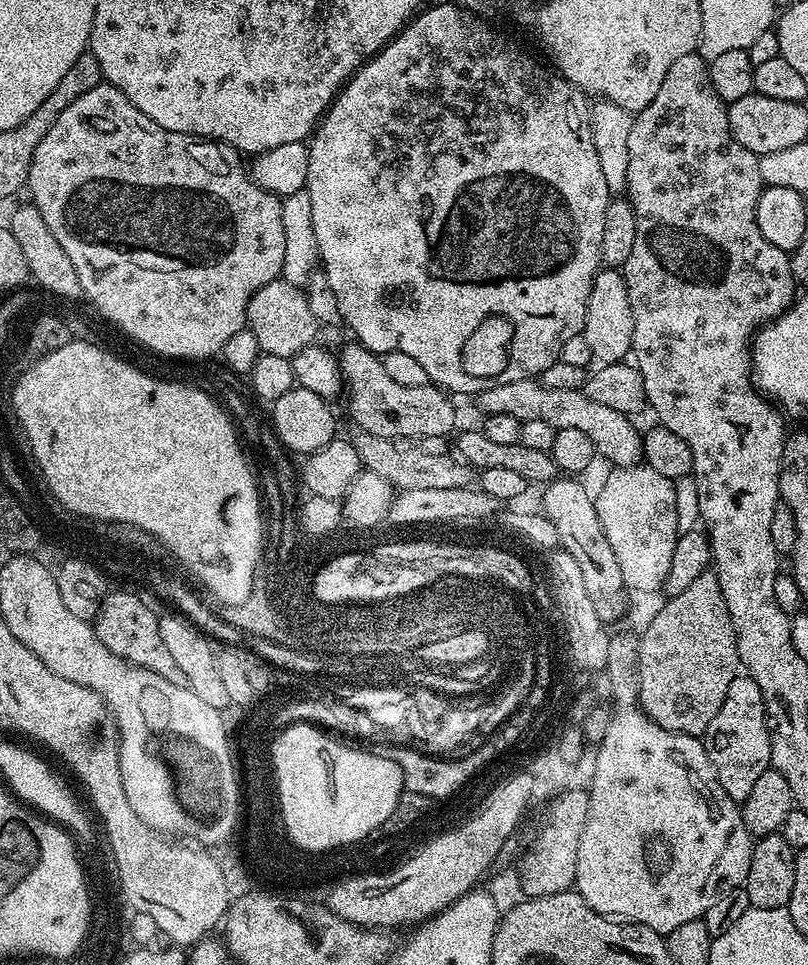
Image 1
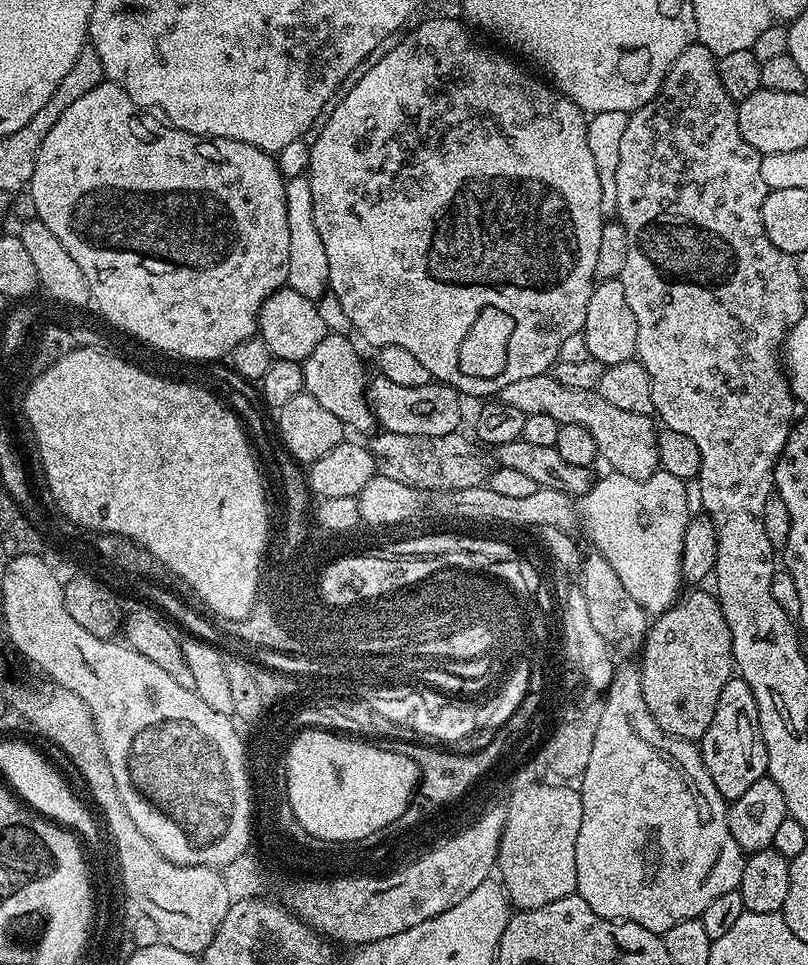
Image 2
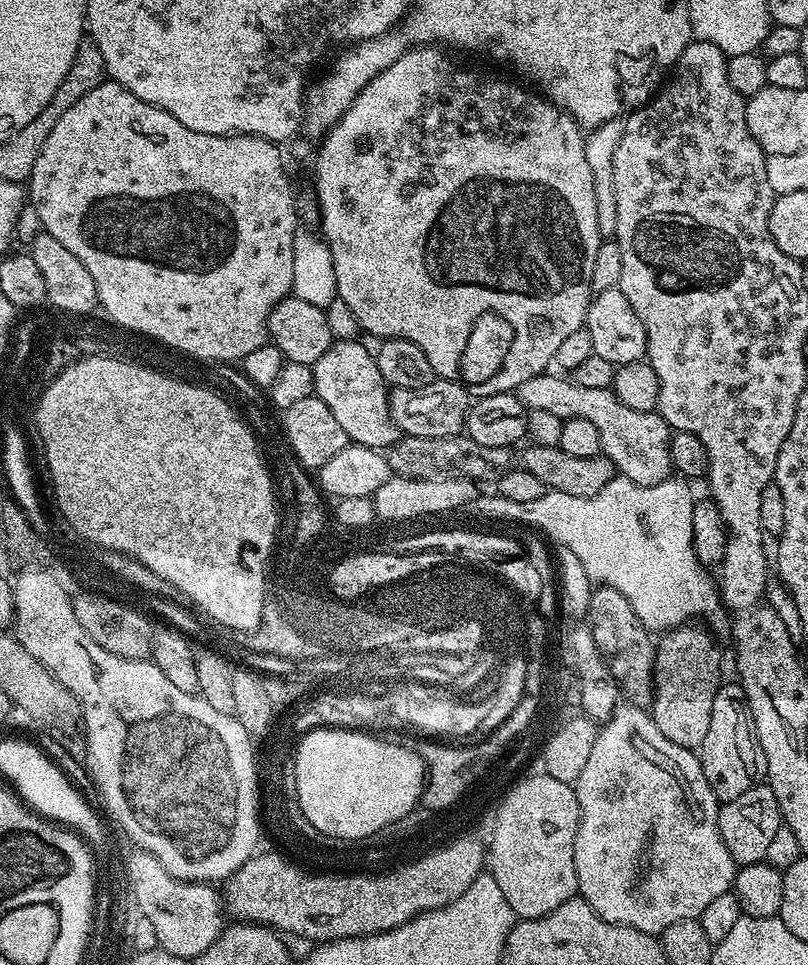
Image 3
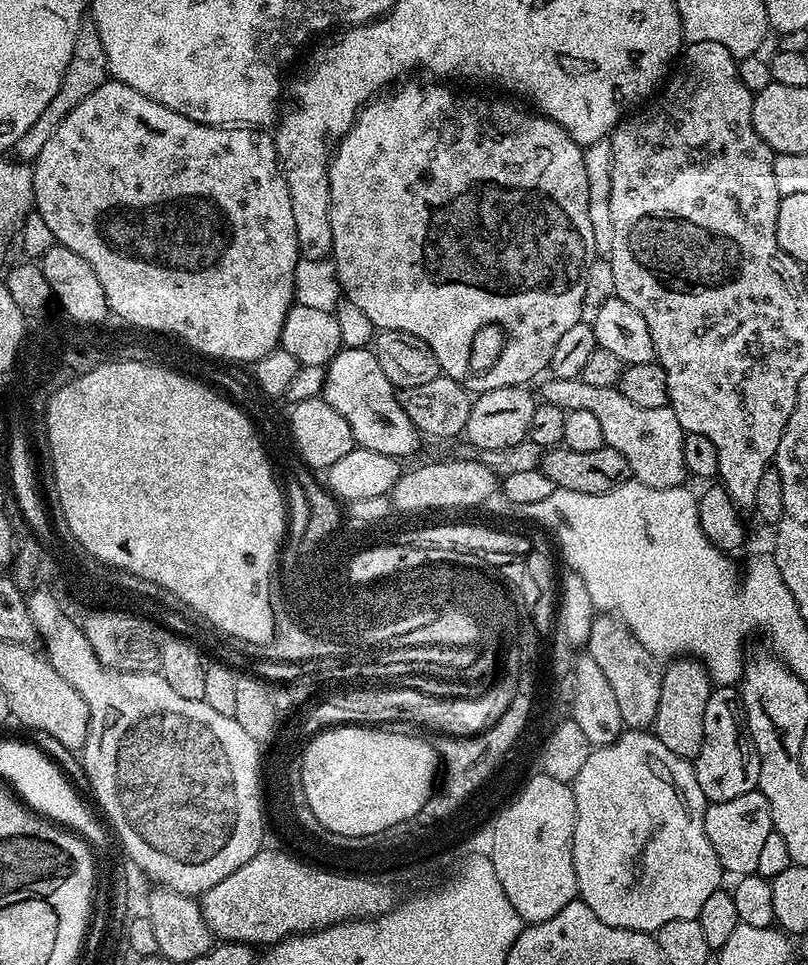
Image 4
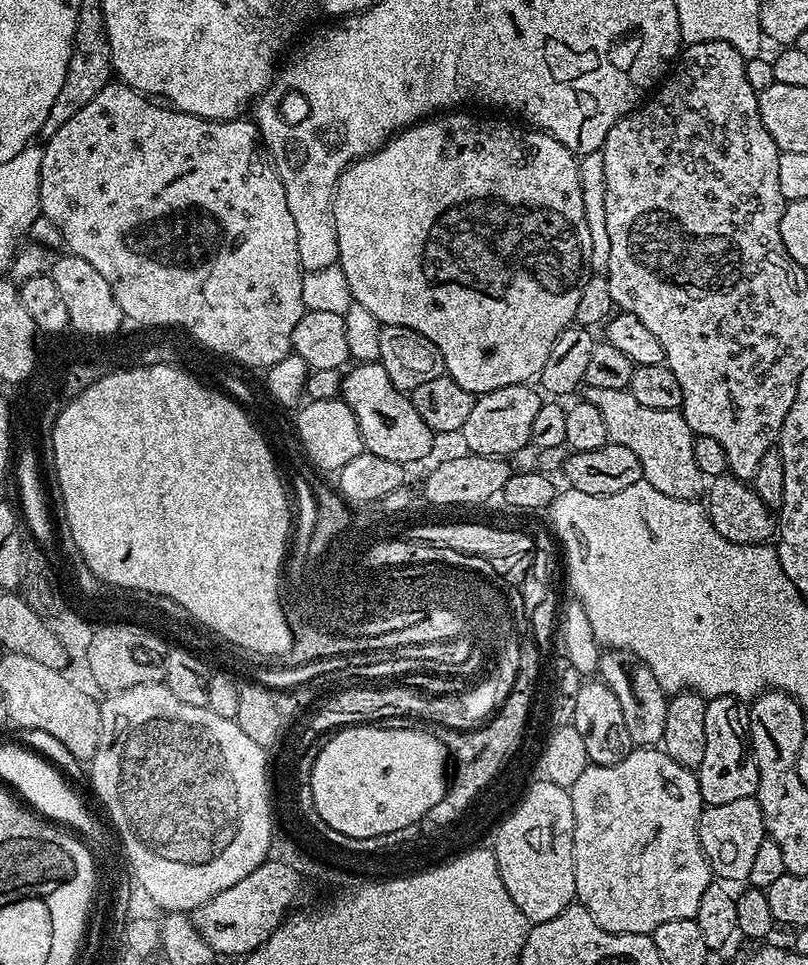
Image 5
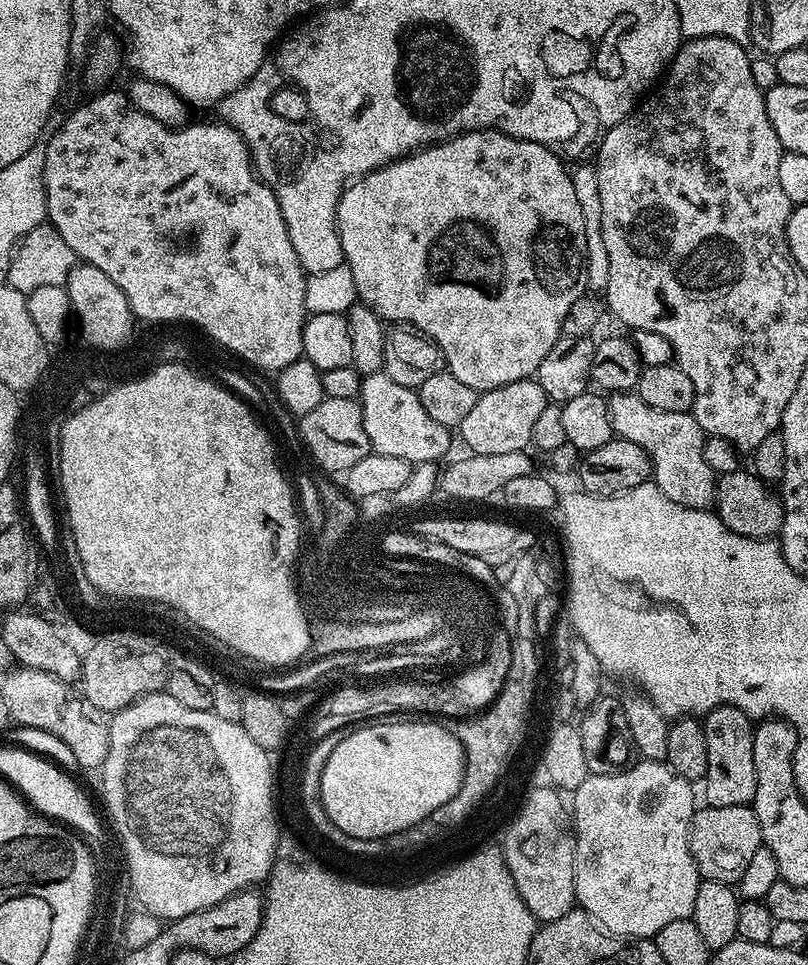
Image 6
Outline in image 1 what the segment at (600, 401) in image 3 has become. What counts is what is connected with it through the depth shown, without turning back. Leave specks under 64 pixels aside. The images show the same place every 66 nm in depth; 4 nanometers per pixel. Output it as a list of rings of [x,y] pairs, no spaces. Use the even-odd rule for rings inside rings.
[[[533,378],[490,386],[490,390],[479,392],[475,400],[484,416],[510,414],[520,421],[542,418],[542,422],[550,422],[550,426],[557,429],[582,430],[582,434],[586,434],[586,438],[594,442],[597,453],[609,460],[609,465],[630,468],[641,463],[644,454],[641,429],[636,429],[625,413],[610,410],[610,406],[602,406],[602,402],[594,402],[594,398],[590,398],[582,390],[550,390],[550,386]]]

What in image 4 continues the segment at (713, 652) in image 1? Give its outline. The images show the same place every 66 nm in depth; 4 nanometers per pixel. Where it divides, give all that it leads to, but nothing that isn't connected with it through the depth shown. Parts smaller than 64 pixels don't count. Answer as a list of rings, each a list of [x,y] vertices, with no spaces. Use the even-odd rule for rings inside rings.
[[[680,658],[664,668],[662,678],[662,698],[658,698],[658,714],[654,734],[666,746],[674,750],[684,760],[695,761],[702,750],[704,723],[706,722],[706,702],[713,690],[713,683],[707,668],[695,658]]]

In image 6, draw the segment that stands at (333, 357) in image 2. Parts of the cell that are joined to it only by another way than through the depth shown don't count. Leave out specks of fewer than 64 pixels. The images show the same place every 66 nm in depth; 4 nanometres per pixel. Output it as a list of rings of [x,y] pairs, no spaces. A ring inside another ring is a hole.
[[[382,370],[363,377],[358,397],[362,422],[372,443],[372,451],[390,454],[393,458],[406,458],[413,464],[440,462],[452,448],[453,433],[442,422],[434,422],[422,407],[419,391],[398,386]]]

